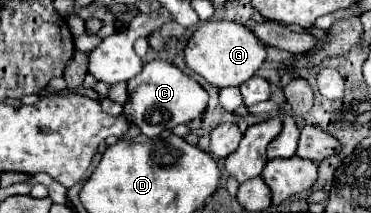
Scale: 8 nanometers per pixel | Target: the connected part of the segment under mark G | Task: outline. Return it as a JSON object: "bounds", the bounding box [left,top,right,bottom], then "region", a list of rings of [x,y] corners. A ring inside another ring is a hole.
{"bounds":[184,21,266,87],"region":[[[202,21],[184,47],[184,61],[188,69],[202,75],[210,85],[216,87],[238,87],[254,75],[254,71],[264,63],[266,47],[258,37],[244,25],[232,21]]]}

